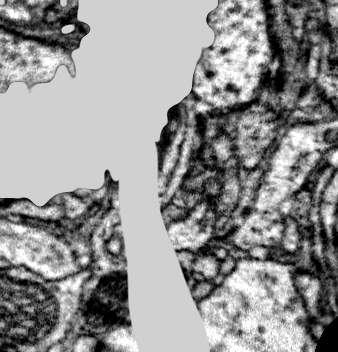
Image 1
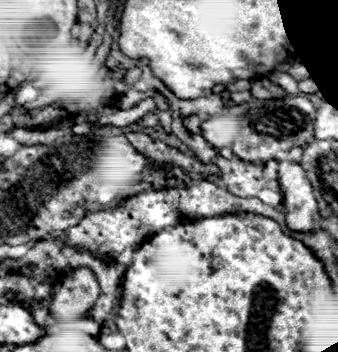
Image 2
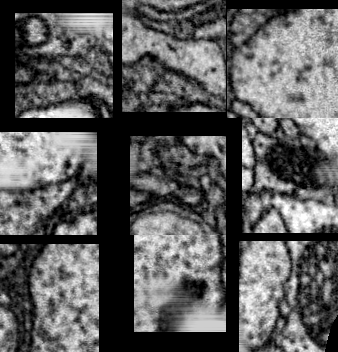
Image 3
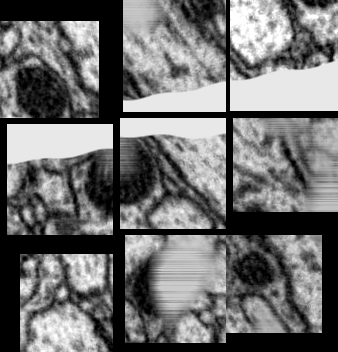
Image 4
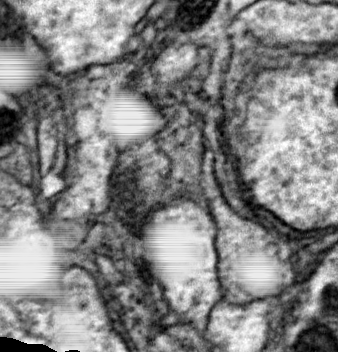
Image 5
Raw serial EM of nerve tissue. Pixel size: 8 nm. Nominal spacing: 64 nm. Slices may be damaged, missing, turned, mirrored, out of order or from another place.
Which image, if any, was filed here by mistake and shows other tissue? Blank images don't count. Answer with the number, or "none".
4

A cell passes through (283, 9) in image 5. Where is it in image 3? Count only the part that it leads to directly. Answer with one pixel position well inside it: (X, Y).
(263, 267)

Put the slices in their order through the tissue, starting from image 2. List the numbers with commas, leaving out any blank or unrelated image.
2, 5, 1, 3

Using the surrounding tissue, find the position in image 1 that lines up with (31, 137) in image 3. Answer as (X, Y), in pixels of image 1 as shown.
(243, 67)

